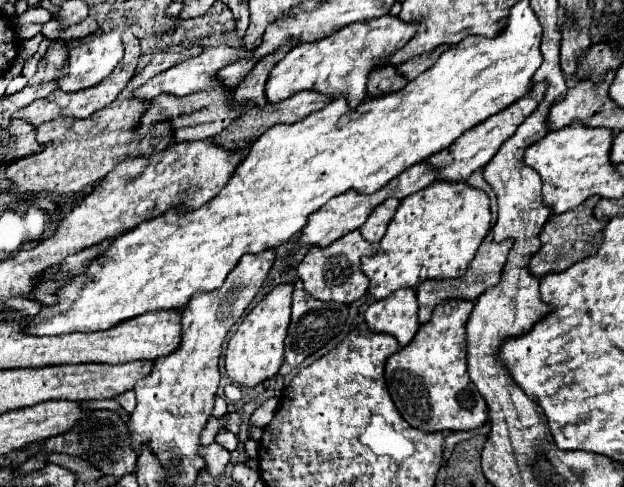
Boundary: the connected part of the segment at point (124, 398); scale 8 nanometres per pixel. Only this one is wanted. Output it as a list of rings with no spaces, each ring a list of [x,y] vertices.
[[[132,390],[114,396],[114,400],[116,400],[116,402],[118,402],[118,404],[128,412],[128,414],[134,412],[134,408],[136,408],[136,398],[134,398],[134,392],[132,392]]]

